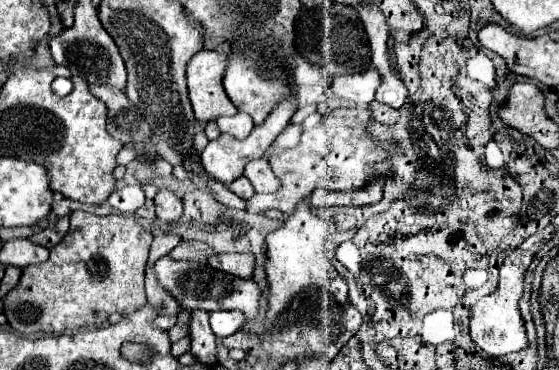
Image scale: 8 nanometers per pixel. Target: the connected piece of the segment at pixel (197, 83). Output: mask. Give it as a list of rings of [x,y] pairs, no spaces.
[[[201,50],[195,54],[195,58],[191,58],[189,66],[187,66],[187,86],[189,86],[189,98],[193,104],[193,112],[195,112],[195,120],[201,124],[207,124],[211,120],[217,120],[219,116],[235,116],[237,108],[233,106],[233,102],[227,98],[225,90],[223,90],[223,72],[225,72],[225,64],[227,64],[227,56],[215,50]]]

